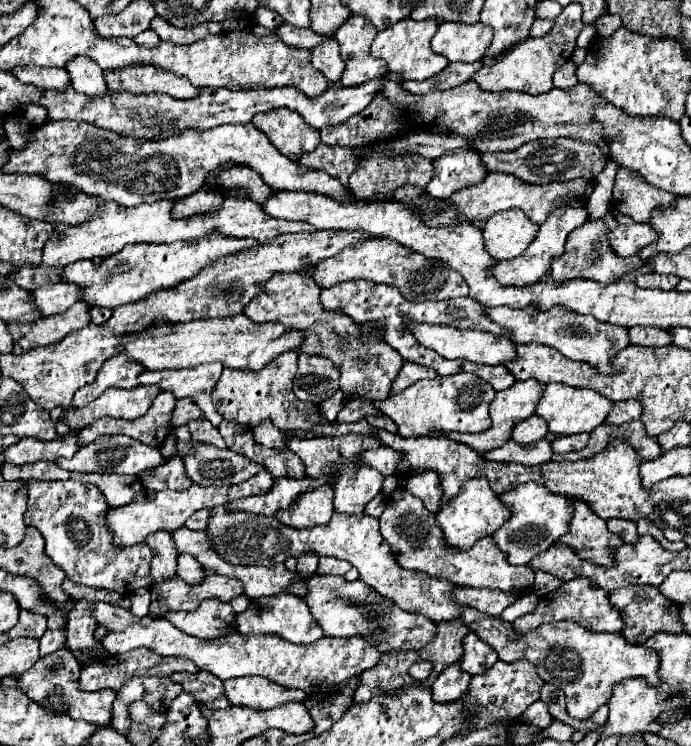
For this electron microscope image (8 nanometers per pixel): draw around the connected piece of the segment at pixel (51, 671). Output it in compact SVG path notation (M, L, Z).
M60 648L52 656L42 656L28 672L24 672L24 676L16 676L16 688L20 688L30 700L34 700L40 706L44 706L46 702L52 706L62 702L64 714L70 716L72 720L86 720L98 726L108 726L112 718L112 702L116 694L112 690L84 692L78 686L78 676L80 676L80 664L66 648Z

